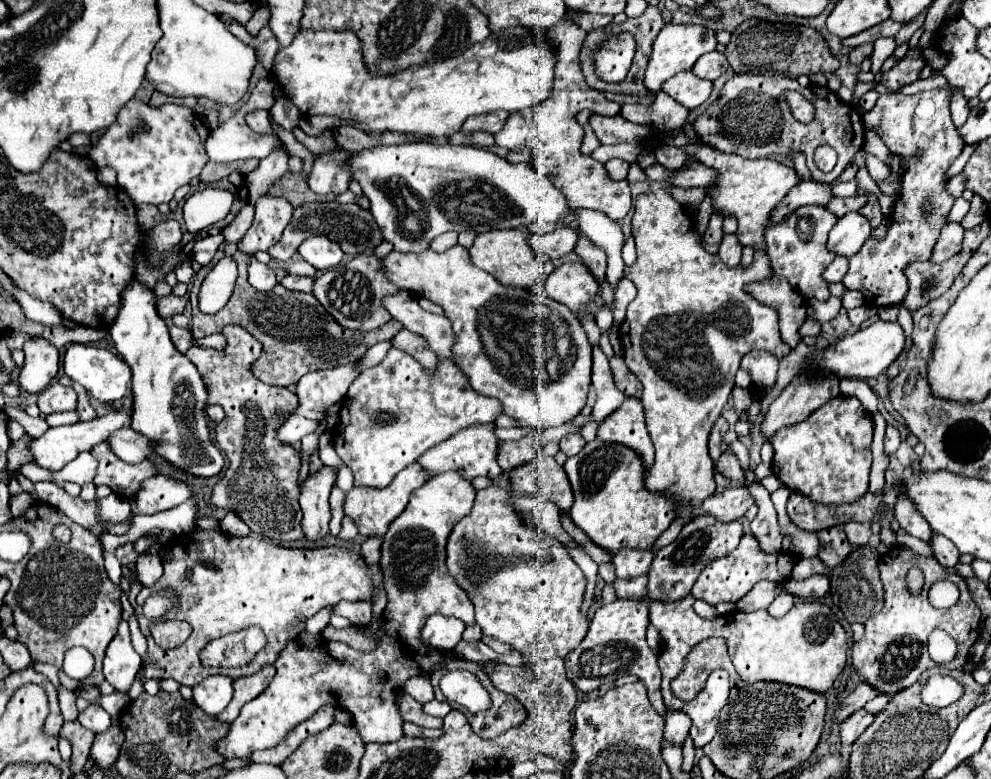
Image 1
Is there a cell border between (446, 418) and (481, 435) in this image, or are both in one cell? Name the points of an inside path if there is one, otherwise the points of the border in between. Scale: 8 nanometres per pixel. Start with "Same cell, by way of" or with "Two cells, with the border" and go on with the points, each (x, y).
Two cells, with the border (417, 463), (418, 458), (424, 452), (431, 450), (440, 442), (448, 440), (456, 432), (470, 426), (494, 423)

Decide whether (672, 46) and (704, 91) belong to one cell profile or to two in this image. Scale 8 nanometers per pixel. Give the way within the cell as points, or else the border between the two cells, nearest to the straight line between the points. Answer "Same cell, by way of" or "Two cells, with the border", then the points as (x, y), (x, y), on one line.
Two cells, with the border (661, 90), (663, 83), (666, 80), (668, 80), (668, 78), (672, 78), (672, 76), (675, 76), (680, 72), (691, 70)

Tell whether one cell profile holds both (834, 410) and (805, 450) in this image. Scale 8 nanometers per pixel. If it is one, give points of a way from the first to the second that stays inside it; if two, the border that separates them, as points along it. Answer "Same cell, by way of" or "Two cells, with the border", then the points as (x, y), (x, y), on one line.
Same cell, by way of (805, 438)

